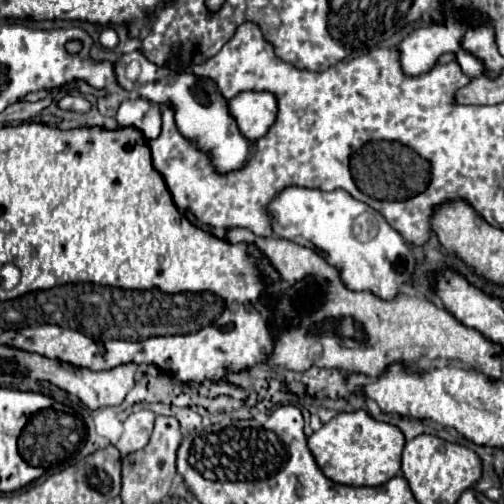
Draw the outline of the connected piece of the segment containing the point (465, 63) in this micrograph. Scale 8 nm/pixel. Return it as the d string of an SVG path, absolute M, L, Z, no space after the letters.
M459 50L459 52L455 52L455 60L465 74L483 74L483 64L473 54Z

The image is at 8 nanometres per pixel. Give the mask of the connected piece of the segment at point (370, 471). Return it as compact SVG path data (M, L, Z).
M363 410L335 416L309 438L309 450L321 472L345 486L381 486L391 480L401 468L403 446L405 438L399 428L377 422Z

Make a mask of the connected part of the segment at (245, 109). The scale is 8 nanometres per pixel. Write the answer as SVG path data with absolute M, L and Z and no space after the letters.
M241 92L229 100L229 112L235 118L241 134L255 142L275 122L277 100L269 92Z

